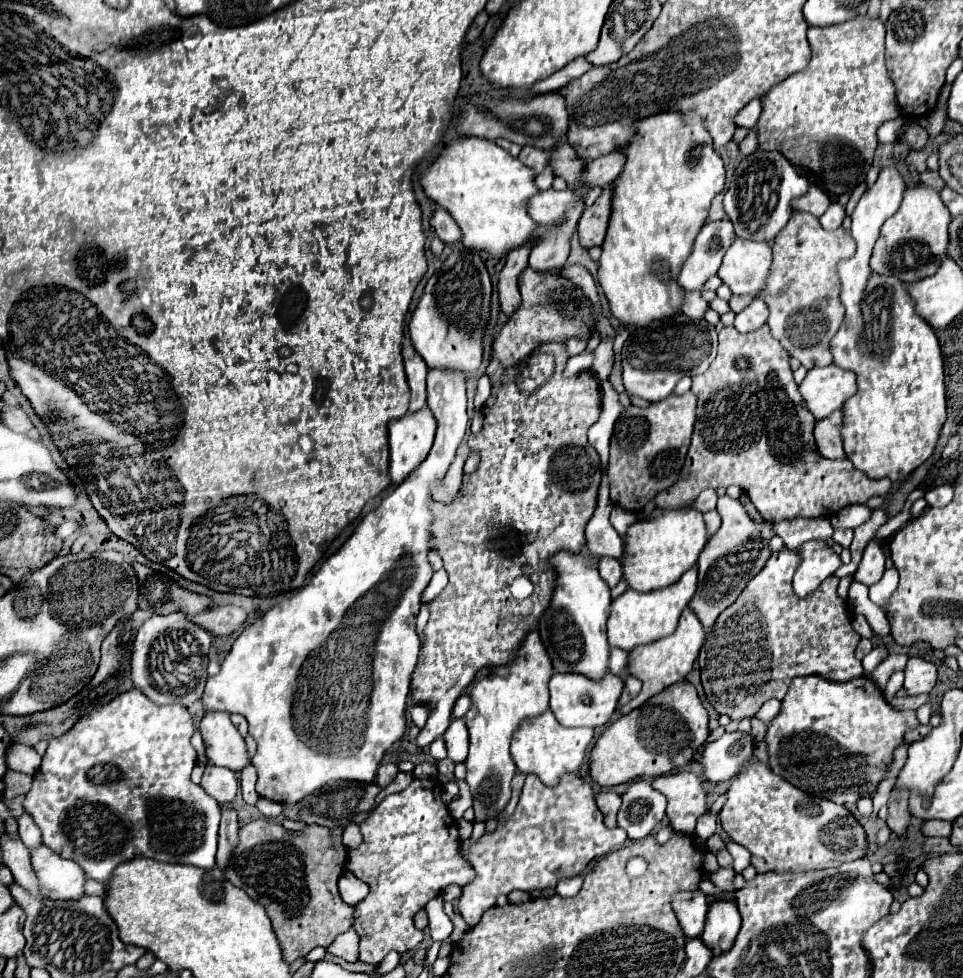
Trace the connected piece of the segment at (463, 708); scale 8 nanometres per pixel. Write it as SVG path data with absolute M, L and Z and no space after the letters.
M465 692L457 702L455 702L455 710L453 710L453 718L461 718L467 714L467 710L473 706L473 700L469 696L469 692Z

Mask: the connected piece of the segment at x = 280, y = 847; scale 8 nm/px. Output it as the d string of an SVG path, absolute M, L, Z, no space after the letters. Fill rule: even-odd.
M263 818L253 820L239 830L239 846L233 852L225 876L231 880L231 884L243 888L255 902L265 906L287 962L295 962L299 956L307 956L317 946L327 948L335 936L347 932L353 926L355 908L345 904L337 890L337 880L343 874L347 862L347 848L341 842L341 834L343 828L323 828L315 824L301 832L289 832L281 824L273 824L271 820Z

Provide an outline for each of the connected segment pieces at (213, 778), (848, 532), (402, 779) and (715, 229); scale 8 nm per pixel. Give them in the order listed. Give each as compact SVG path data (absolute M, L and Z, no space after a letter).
M207 764L201 786L207 794L211 794L217 802L233 802L239 792L237 774L229 768Z
M837 528L837 530L833 532L833 540L835 540L837 544L841 544L843 548L847 548L847 546L851 544L851 540L853 540L853 530L851 530L851 528Z
M399 774L395 777L395 779L386 787L381 790L381 794L379 794L379 800L377 800L377 804L381 802L386 796L389 794L397 793L405 789L406 787L406 776L407 774Z
M729 218L707 222L697 234L693 252L681 268L679 284L687 292L703 288L705 280L717 274L723 254L727 252L733 240L735 240L735 230Z

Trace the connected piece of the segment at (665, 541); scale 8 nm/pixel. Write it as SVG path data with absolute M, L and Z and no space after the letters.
M695 508L667 510L655 520L635 522L625 534L625 556L623 556L623 574L633 590L653 592L675 584L683 572L697 564L699 554L707 546L707 526L703 514Z

